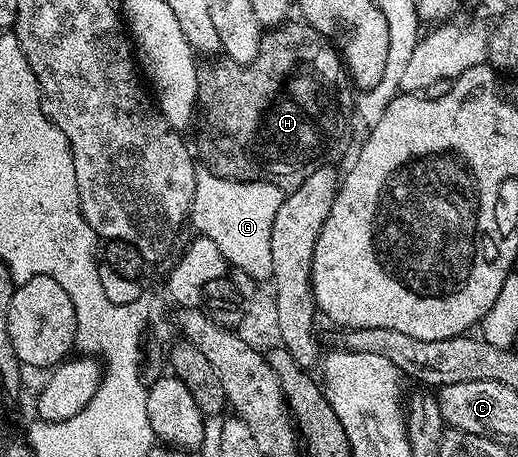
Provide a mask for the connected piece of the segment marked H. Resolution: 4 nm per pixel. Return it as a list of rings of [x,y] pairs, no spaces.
[[[293,19],[287,20],[285,23],[279,25],[277,28],[271,28],[269,32],[265,34],[262,38],[262,46],[260,47],[260,51],[256,55],[256,59],[252,59],[252,63],[248,63],[247,65],[241,65],[240,63],[236,63],[235,61],[231,61],[229,59],[221,59],[222,61],[214,61],[211,65],[203,64],[201,68],[198,70],[198,103],[196,106],[196,126],[198,125],[198,153],[197,156],[200,158],[202,156],[202,161],[207,165],[209,172],[213,174],[215,177],[227,177],[228,179],[232,179],[233,181],[267,181],[268,183],[272,183],[277,189],[283,191],[289,191],[295,189],[296,187],[300,187],[300,183],[304,183],[304,179],[308,179],[308,175],[312,175],[312,171],[316,171],[320,167],[324,167],[325,165],[331,164],[335,159],[334,156],[337,155],[338,152],[342,149],[342,144],[346,141],[346,132],[350,129],[350,113],[352,117],[352,93],[350,97],[350,89],[352,90],[352,82],[346,72],[346,66],[338,52],[337,49],[334,48],[333,44],[326,38],[324,35],[320,35],[320,31],[316,31],[312,26],[306,24],[305,21],[301,19]]]

